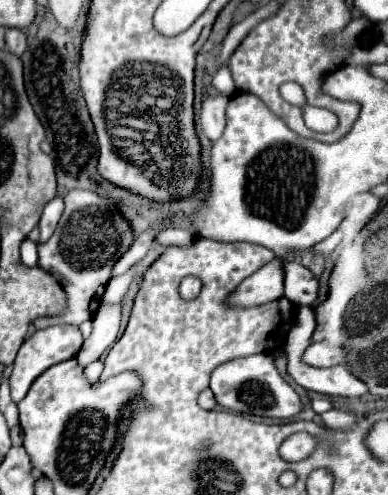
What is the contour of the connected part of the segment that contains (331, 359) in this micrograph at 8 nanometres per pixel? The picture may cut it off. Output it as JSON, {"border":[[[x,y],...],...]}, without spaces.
{"border":[[[313,342],[305,354],[303,354],[303,360],[311,366],[317,366],[317,368],[323,368],[323,366],[337,366],[339,362],[345,364],[345,348],[337,348],[337,346],[331,346],[329,342]]]}

